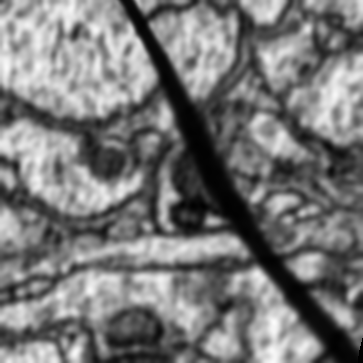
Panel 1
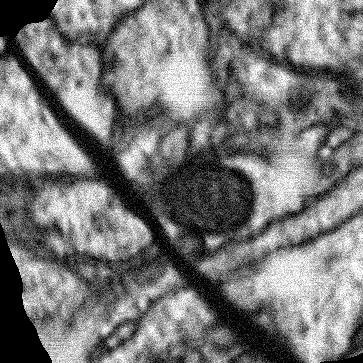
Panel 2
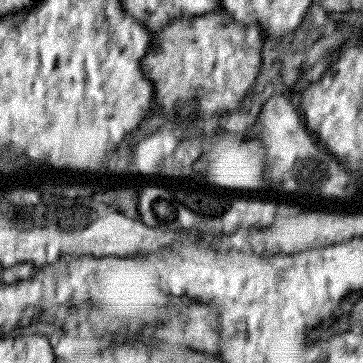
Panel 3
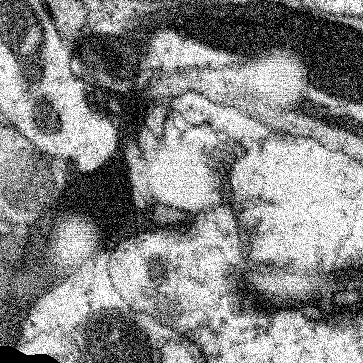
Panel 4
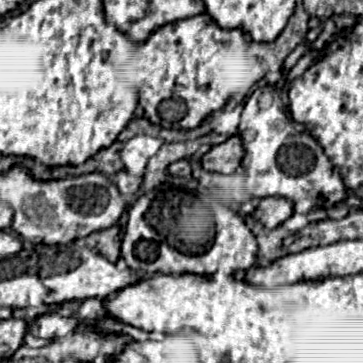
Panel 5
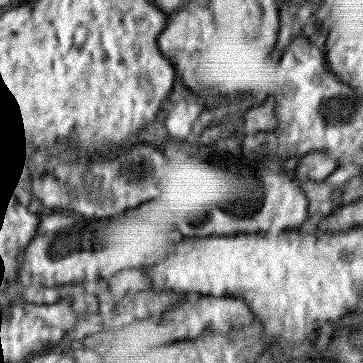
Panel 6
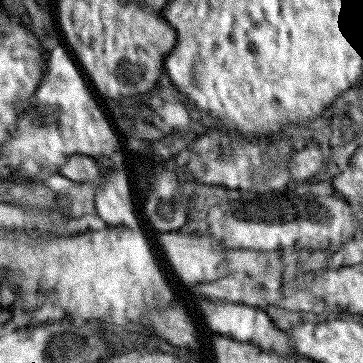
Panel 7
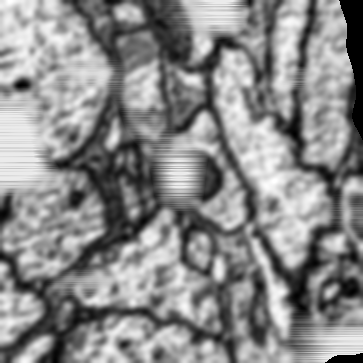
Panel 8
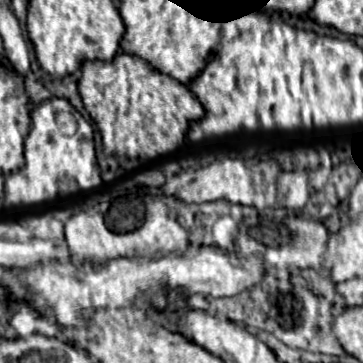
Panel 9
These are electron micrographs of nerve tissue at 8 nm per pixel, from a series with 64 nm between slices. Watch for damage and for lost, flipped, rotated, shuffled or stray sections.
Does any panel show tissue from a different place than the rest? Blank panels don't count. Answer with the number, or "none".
4

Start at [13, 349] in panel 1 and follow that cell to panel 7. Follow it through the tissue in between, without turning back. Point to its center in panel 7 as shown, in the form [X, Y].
[348, 348]

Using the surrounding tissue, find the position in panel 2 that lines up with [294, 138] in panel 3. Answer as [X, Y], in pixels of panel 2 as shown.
[269, 76]

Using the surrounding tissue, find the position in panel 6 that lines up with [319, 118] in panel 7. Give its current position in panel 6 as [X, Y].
[35, 152]

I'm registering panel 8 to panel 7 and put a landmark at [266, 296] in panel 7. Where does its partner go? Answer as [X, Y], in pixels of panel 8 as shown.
[259, 12]

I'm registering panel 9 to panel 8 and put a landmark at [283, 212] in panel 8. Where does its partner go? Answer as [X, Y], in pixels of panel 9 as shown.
[67, 284]

